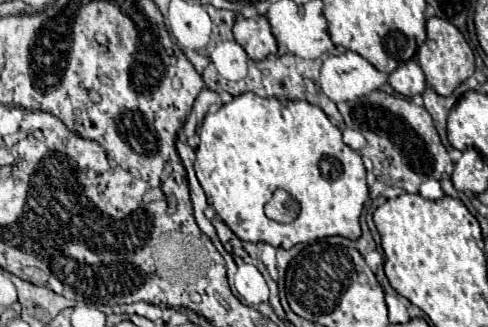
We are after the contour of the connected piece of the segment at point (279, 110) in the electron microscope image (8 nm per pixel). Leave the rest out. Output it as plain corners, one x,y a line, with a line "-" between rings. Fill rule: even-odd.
244,92
240,96
236,96
230,104
222,104
218,112
214,114
208,114
202,122
202,130
200,130
200,144
198,144
198,150
196,150
196,162
194,162
194,170
196,170
196,176
206,192
206,198
208,198
208,204
216,210
216,214
222,218
222,222
244,242
266,242
266,244
272,244
274,248
292,248
296,244
302,244
302,242
312,242
312,240
320,240
320,238
328,238
328,236
344,236
348,240
358,240
360,238
360,214
362,214
362,208
364,208
364,202
368,200
368,186
366,186
366,170
364,170
364,164
362,164
362,158
356,150
348,148
344,142
342,142
342,134
340,130
328,120
328,116
312,106
310,102
306,100
300,100
296,102
296,110
292,106
282,106
278,104
276,100
272,98
262,98
262,96
256,96
254,92
-
274,190
286,190
288,194
292,194
298,202
300,202
300,214
294,222
290,224
280,224
280,222
274,222
270,220
266,214
264,214
264,204
272,198
272,192

